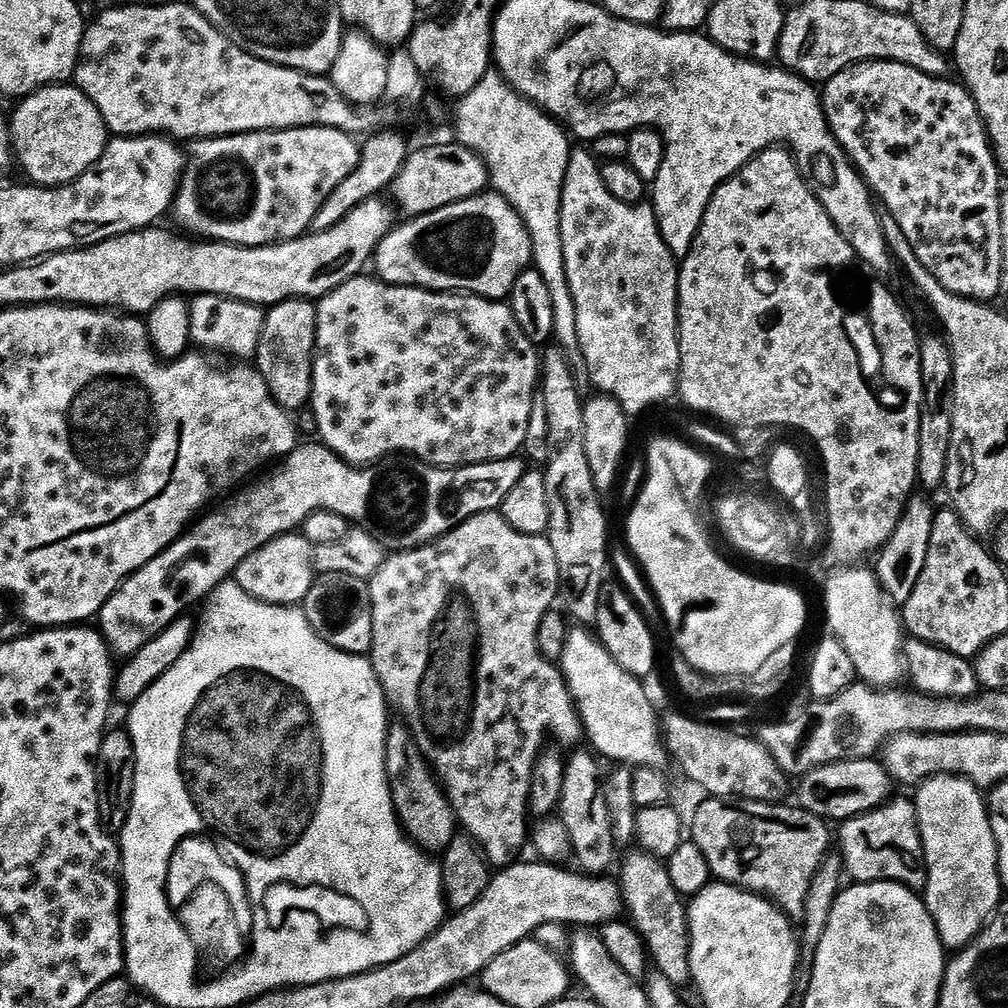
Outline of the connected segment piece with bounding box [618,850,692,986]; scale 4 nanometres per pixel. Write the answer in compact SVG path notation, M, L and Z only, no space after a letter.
M635 850L624 860L618 883L624 893L627 915L648 949L655 971L666 974L675 986L691 981L690 954L688 953L688 916L686 904L668 877L667 867L643 850Z

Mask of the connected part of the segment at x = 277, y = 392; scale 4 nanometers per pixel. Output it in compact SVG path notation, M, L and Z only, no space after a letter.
M283 300L267 309L262 326L261 338L254 357L270 394L289 414L296 414L299 408L307 409L312 399L312 357L316 354L316 304L311 300Z

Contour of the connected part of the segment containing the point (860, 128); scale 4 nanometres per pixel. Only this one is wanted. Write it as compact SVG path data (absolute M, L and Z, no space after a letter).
M868 60L855 64L851 68L840 72L832 80L823 85L822 103L828 124L832 127L838 143L844 147L844 152L852 159L852 164L860 171L865 184L874 193L875 199L882 205L883 211L891 220L898 222L902 234L907 238L908 245L914 250L918 262L938 278L938 282L948 292L955 296L964 296L968 300L981 302L995 301L1000 287L1004 284L1004 216L1000 213L1000 175L1002 169L996 163L996 154L992 151L992 141L988 139L988 125L976 109L972 100L972 93L964 87L963 83L950 80L943 76L931 76L915 69L914 66L899 64L896 61Z

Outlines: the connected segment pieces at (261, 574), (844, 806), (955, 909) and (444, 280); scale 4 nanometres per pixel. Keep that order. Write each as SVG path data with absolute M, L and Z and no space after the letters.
M300 534L279 536L266 546L254 550L250 558L243 560L234 573L234 579L246 594L261 604L296 606L308 597L314 587L317 572L311 566L312 545Z
M869 758L867 760L839 760L833 764L824 764L820 768L814 768L811 772L804 773L799 777L797 786L794 788L794 796L796 792L795 803L804 811L820 817L825 822L843 822L853 820L856 816L861 816L867 812L872 812L876 808L881 808L883 804L887 804L893 799L894 781L892 775L884 769L883 763L879 759Z
M929 776L915 792L916 821L920 823L924 860L928 864L928 883L923 889L922 899L928 906L928 913L934 918L934 926L945 949L961 950L976 939L1002 903L1000 863L986 796L964 776Z
M481 194L474 198L466 198L462 202L454 202L450 206L446 206L442 210L434 210L428 212L425 216L418 216L409 219L408 224L393 227L391 233L385 236L379 248L376 249L374 257L375 275L379 279L385 280L387 284L401 284L407 288L431 288L433 292L451 292L453 294L471 294L473 296L485 296L488 300L503 301L509 295L514 282L520 275L530 268L532 264L532 243L530 242L530 234L526 230L526 226L522 222L522 218L513 210L511 204L499 194Z

